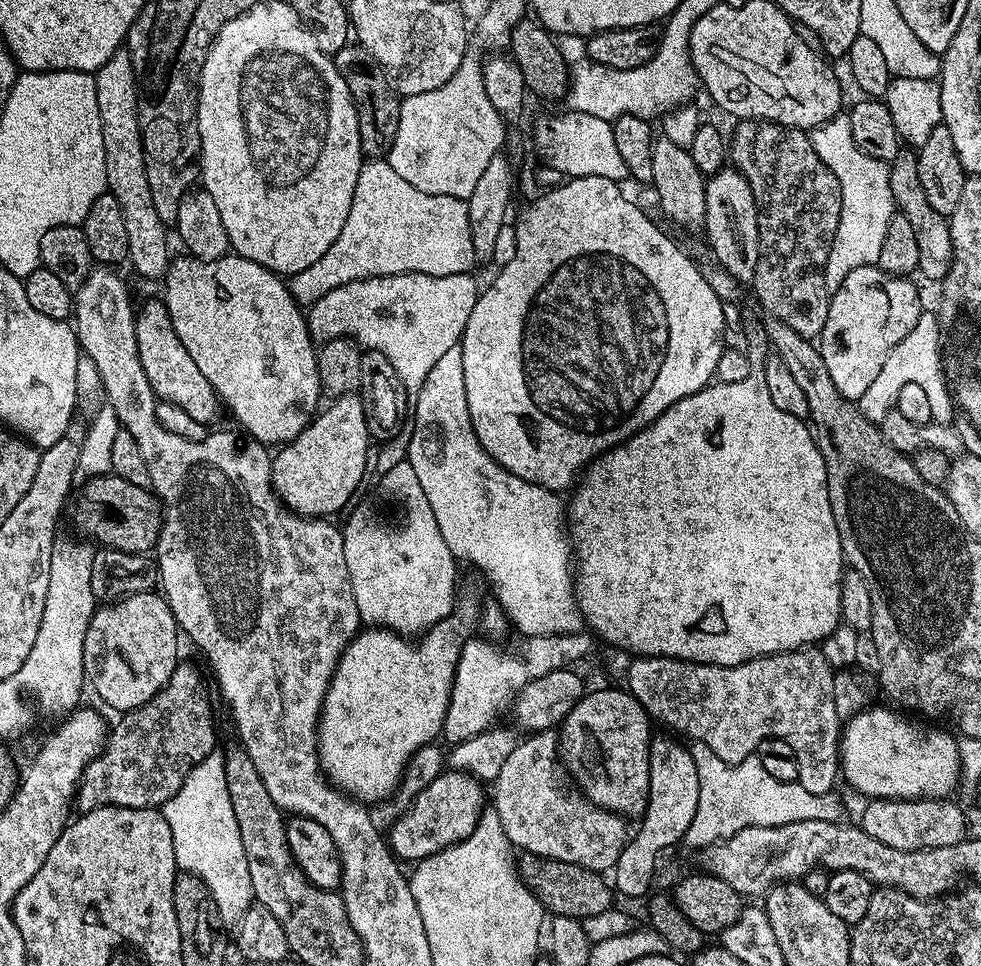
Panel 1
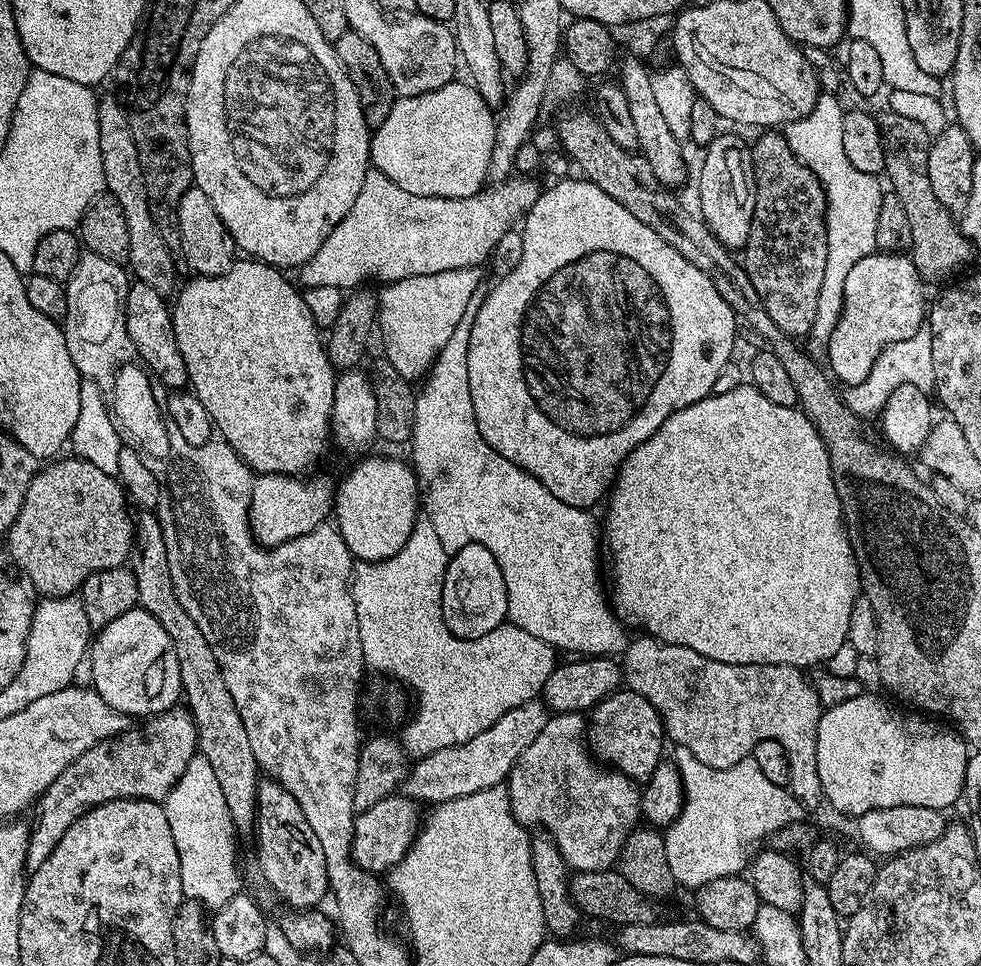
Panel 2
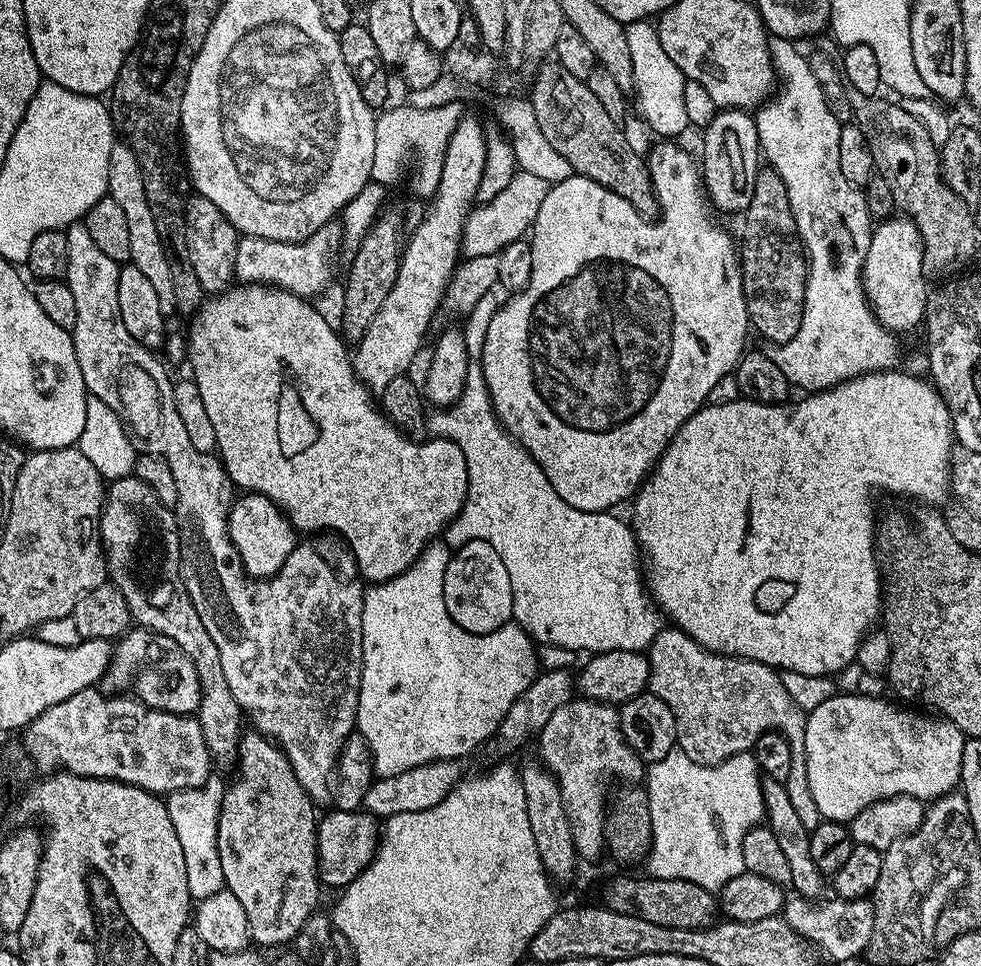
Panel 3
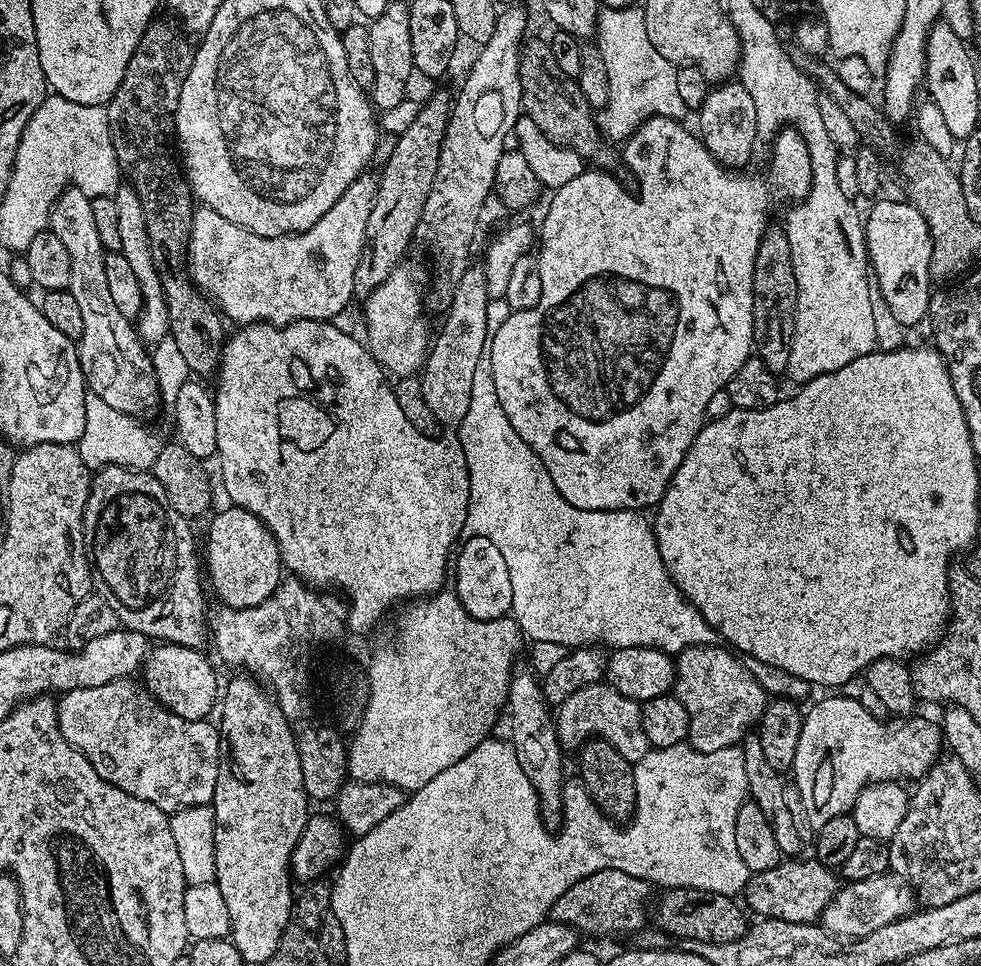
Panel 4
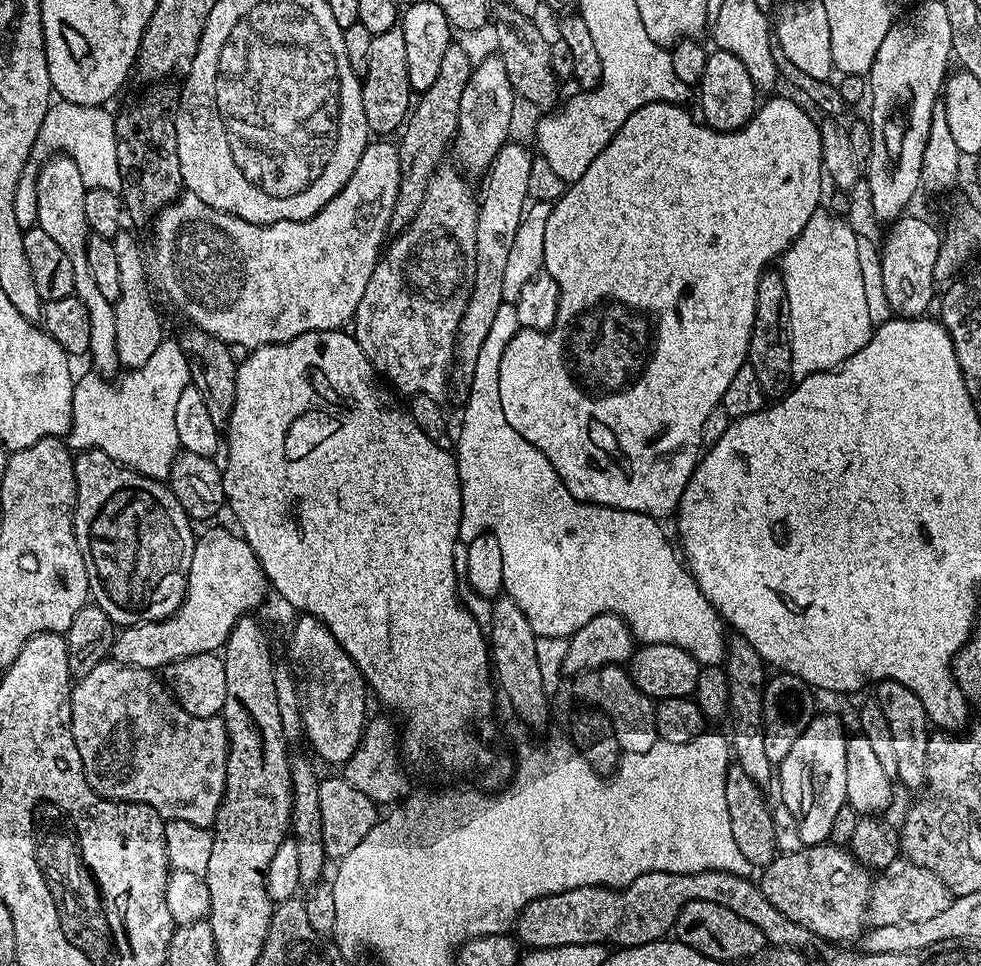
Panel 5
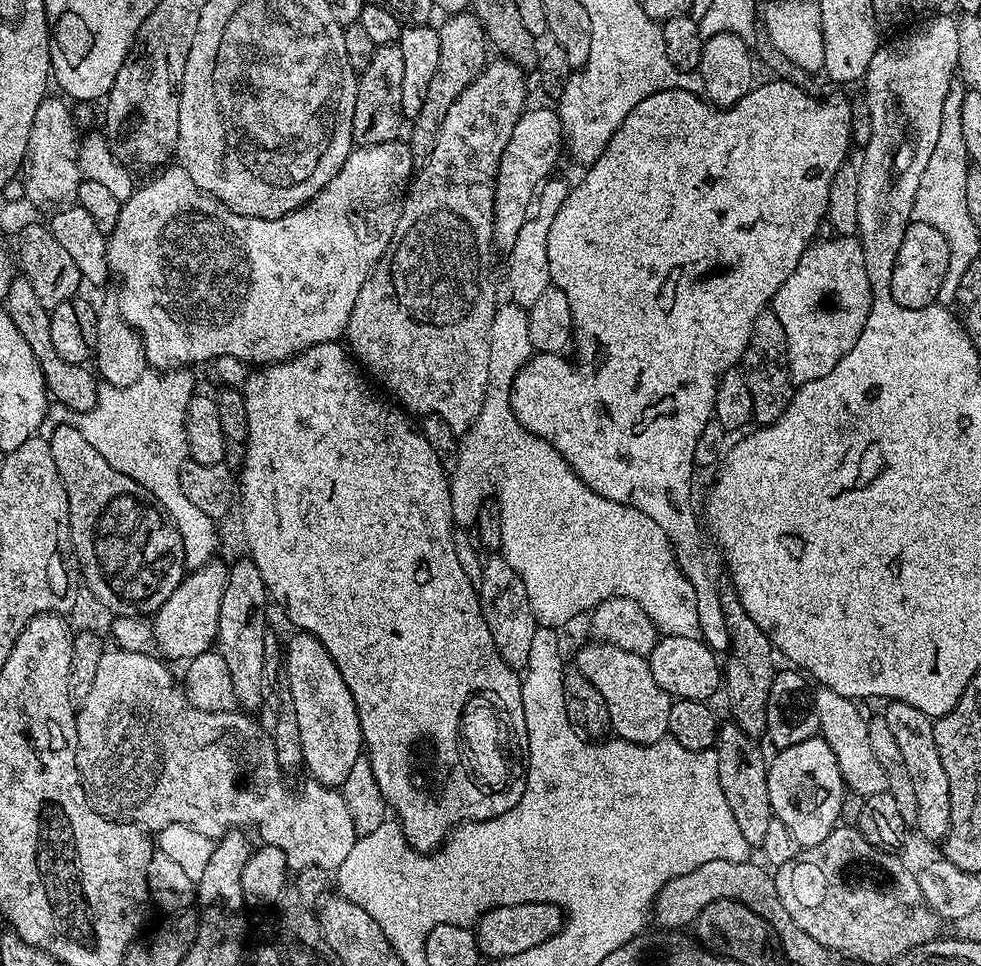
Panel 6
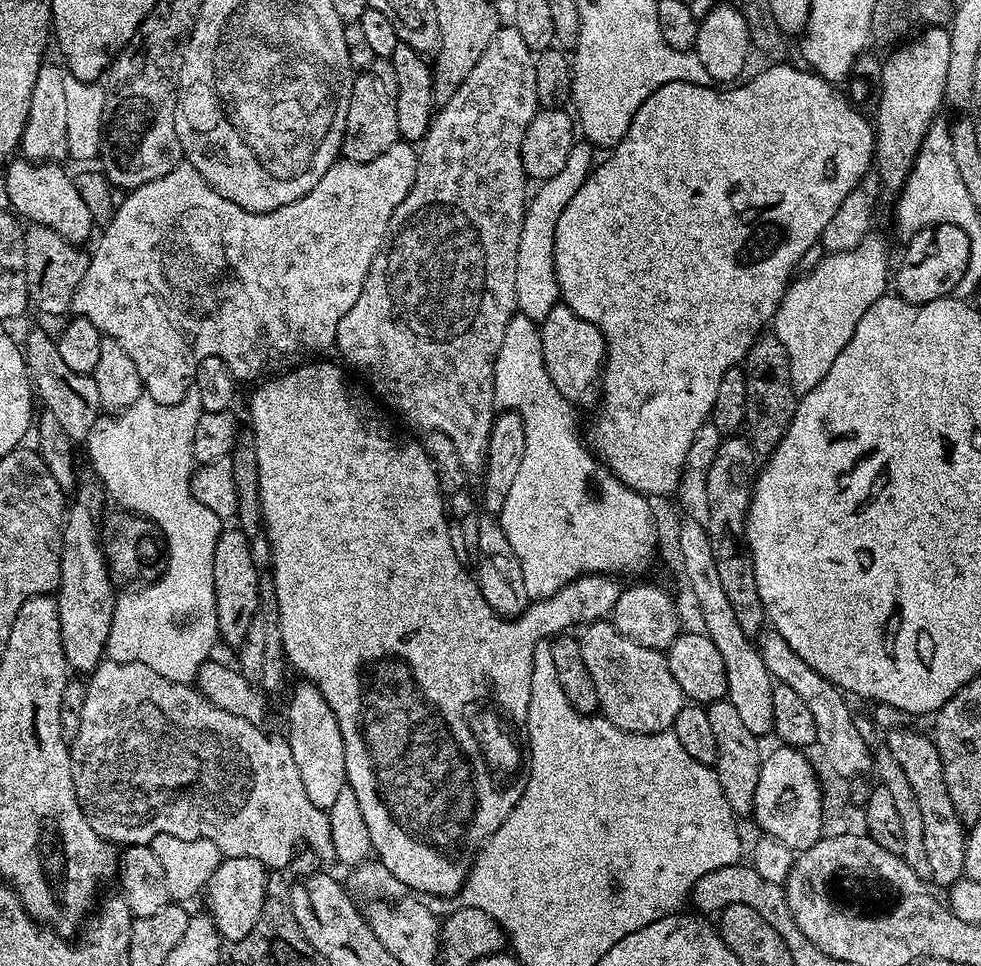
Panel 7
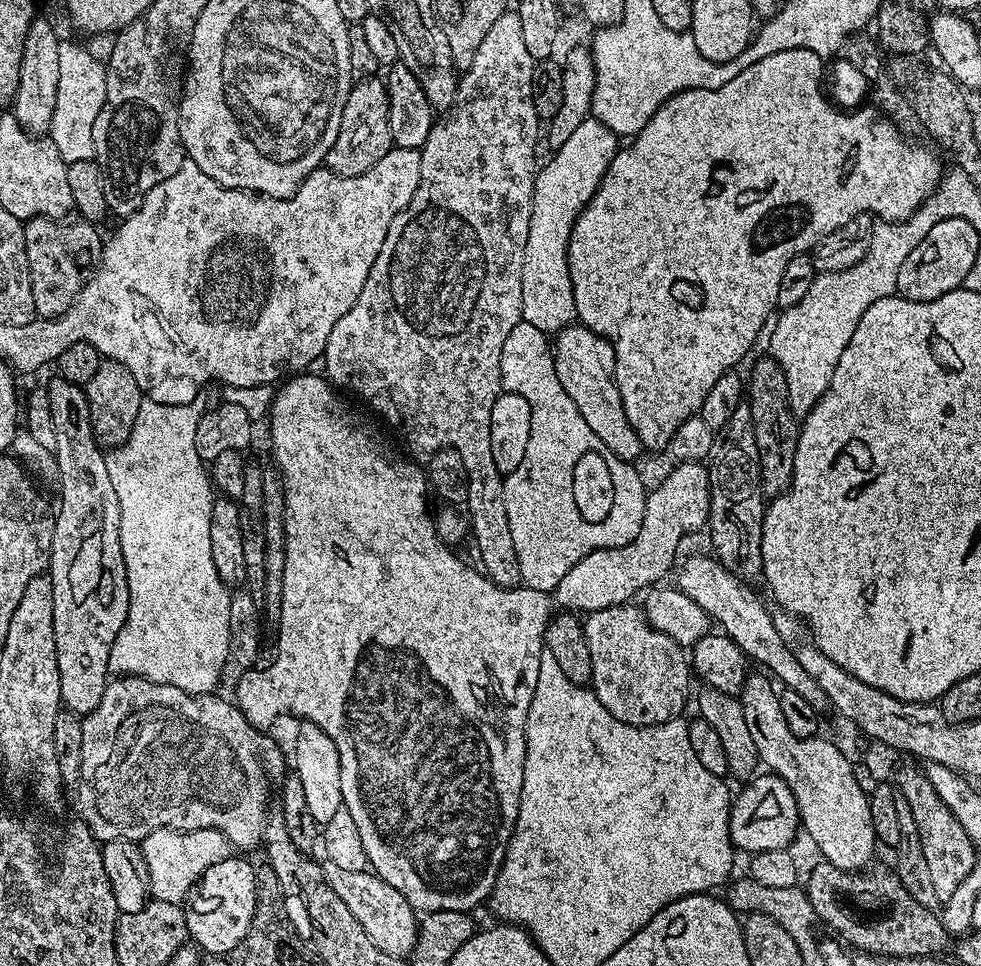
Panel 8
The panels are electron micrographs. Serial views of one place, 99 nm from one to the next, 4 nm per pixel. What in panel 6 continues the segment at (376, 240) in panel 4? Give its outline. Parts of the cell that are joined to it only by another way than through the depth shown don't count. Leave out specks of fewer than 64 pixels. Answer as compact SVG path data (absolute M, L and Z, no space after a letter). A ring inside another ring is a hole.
M468 10L447 17L444 25L439 25L440 45L438 46L438 70L430 82L430 91L426 93L426 106L411 121L412 140L410 147L413 157L422 162L434 150L434 142L438 138L438 130L454 102L464 90L480 77L485 64L489 63L490 45L480 20Z

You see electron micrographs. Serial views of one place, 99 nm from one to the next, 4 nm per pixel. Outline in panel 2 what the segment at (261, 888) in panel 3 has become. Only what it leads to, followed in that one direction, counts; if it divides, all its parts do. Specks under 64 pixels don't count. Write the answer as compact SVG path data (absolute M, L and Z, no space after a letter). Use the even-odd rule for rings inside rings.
M264 778L260 781L258 798L256 799L256 868L260 876L288 903L292 910L312 910L329 895L328 867L326 854L322 854L314 830L310 830L310 822L306 822L306 814L302 814L302 806L274 779Z

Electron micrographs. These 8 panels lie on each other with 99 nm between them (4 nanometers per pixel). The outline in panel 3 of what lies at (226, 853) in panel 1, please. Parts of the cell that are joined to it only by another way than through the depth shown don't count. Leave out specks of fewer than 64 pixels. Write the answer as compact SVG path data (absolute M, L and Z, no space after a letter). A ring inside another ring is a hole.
M213 774L200 788L187 788L181 792L173 792L167 797L170 822L174 822L174 830L178 834L178 842L182 842L182 854L186 854L186 882L193 901L199 902L210 898L210 894L225 891L222 878L222 858L218 858L218 818L226 787L219 775Z

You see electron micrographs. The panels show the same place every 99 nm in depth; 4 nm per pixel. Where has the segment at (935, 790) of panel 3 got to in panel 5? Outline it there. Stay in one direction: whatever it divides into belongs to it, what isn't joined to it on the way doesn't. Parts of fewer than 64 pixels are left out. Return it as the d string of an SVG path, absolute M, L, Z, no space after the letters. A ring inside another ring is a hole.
M813 716L802 738L794 742L790 754L778 766L779 799L798 818L805 846L822 844L829 839L838 810L846 802L846 731L836 716Z

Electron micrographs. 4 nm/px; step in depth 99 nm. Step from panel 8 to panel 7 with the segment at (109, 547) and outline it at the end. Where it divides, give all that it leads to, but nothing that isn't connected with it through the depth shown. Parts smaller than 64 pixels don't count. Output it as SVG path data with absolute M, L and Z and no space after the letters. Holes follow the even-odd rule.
M32 330L26 340L22 342L24 360L28 366L28 376L32 380L35 395L44 405L43 411L54 414L58 418L62 430L73 442L87 441L90 434L90 426L102 415L100 399L98 398L98 386L90 374L78 374L78 370L72 370L62 359L57 344L52 334L44 330ZM81 483L75 489L76 501L73 504L71 501L69 512L64 517L64 549L60 552L60 586L56 602L60 611L62 648L69 669L76 674L91 674L105 659L118 595L117 589L112 589L114 580L104 555L102 532L96 529L100 524L100 507L106 496L99 483L91 483Z

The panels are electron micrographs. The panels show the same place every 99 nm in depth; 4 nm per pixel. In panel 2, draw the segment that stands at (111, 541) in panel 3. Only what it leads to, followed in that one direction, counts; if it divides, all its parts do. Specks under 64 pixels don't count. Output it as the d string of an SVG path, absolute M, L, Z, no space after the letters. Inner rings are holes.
M144 514L141 520L139 517L135 521L130 567L138 582L139 607L154 614L158 622L162 622L166 634L170 634L170 642L174 642L180 663L180 686L186 697L186 706L196 722L196 742L210 766L214 766L214 774L222 786L222 796L226 798L232 815L233 829L240 834L251 833L256 826L256 799L262 779L261 767L254 758L254 750L246 735L242 714L238 714L234 694L230 694L226 678L222 678L222 666L218 666L218 658L214 658L214 650L210 642L206 642L206 634L198 630L194 618L182 610L182 602L178 602L178 594L174 594L170 558L166 556L166 538L159 515Z

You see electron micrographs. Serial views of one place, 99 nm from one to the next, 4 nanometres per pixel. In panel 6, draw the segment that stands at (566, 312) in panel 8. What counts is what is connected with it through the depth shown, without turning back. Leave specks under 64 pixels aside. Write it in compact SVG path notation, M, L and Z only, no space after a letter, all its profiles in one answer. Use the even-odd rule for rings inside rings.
M549 179L540 185L536 193L534 207L527 222L518 233L518 242L514 242L508 260L508 288L512 291L511 299L521 304L523 308L530 309L534 302L538 302L542 292L550 287L550 258L546 258L546 242L550 239L550 226L554 222L554 214L562 210L562 202L566 202L570 191L570 184L564 180Z

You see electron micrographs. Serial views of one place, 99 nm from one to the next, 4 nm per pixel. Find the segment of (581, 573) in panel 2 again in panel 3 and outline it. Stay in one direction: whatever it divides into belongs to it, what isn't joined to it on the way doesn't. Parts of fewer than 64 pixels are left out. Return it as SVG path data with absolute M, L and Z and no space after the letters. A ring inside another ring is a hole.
M493 290L482 294L482 298L474 302L474 310L467 312L465 320L468 321L462 324L462 331L468 365L461 396L452 405L441 407L428 416L429 433L433 437L454 442L458 450L466 454L468 467L468 497L464 509L444 529L442 539L453 550L472 539L484 539L498 550L510 574L512 620L537 645L549 644L552 648L565 648L568 652L583 654L610 650L644 652L660 633L662 616L642 579L642 556L631 523L627 519L619 520L611 511L587 512L562 502L562 498L558 498L558 490L550 486L550 478L546 478L542 466L538 466L531 454L516 441L516 437L500 425L492 408L486 374L482 370L482 346L486 342L486 326L490 326L501 303L501 293Z

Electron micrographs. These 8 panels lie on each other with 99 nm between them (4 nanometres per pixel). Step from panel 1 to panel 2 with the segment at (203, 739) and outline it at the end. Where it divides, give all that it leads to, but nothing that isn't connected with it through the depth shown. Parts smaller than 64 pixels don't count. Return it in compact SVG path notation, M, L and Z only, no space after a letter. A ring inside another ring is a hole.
M177 706L147 717L140 729L129 730L115 739L95 744L86 754L74 758L38 800L36 825L31 825L26 850L26 869L37 872L58 846L62 834L91 808L115 800L163 802L170 790L186 774L186 766L198 755L196 722L187 707Z

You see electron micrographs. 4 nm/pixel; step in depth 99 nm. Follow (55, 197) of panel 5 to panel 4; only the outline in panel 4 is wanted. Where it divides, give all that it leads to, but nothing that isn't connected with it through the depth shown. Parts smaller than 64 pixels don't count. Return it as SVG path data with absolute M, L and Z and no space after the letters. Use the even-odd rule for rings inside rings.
M69 186L65 188L61 196L57 198L52 207L52 213L48 219L48 228L54 234L58 234L58 239L66 246L66 251L70 253L70 286L67 291L70 291L74 294L74 299L78 301L78 306L82 309L82 334L78 341L78 351L80 354L80 369L84 375L84 382L87 388L87 391L93 396L102 398L102 402L106 402L106 406L114 406L114 410L118 410L122 414L127 416L134 416L137 418L148 418L152 411L160 404L160 388L162 392L162 384L156 381L156 376L158 377L158 368L154 363L153 357L152 360L147 356L144 351L146 351L146 346L144 342L136 334L136 330L133 324L133 321L128 320L121 314L116 307L114 307L114 301L110 294L110 285L106 283L106 262L104 261L105 249L102 246L102 238L98 238L98 225L94 223L94 206L92 205L93 197L90 197L84 193L80 188L75 186Z

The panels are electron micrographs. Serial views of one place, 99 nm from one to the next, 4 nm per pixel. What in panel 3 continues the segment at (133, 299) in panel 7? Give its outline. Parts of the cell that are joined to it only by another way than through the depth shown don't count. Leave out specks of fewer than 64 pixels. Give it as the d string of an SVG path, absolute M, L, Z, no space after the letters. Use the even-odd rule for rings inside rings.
M333 222L322 226L302 242L274 242L257 236L239 237L235 279L245 284L266 284L292 292L295 296L316 298L332 280L332 259L342 252L342 228Z

